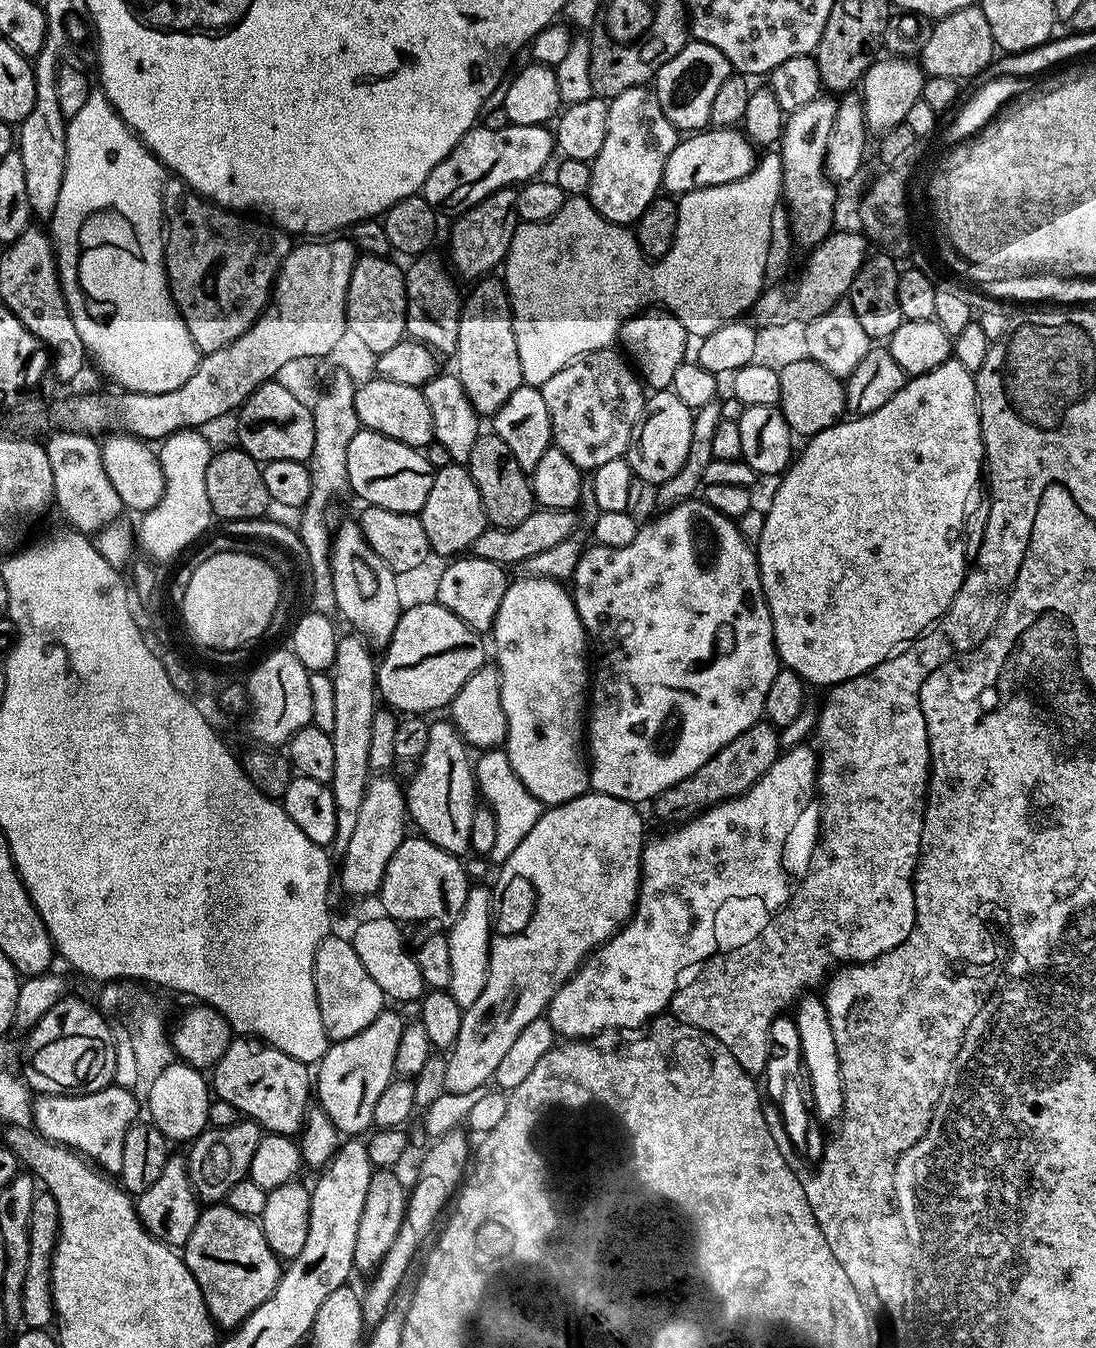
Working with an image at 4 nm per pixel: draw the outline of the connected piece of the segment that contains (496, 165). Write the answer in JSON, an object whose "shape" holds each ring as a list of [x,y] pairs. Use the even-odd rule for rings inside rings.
{"shape":[[[507,124],[505,128],[498,130],[473,126],[460,139],[458,146],[454,146],[454,150],[450,150],[450,154],[442,158],[442,162],[438,162],[434,170],[430,170],[430,178],[426,178],[422,194],[437,213],[466,212],[498,190],[537,179],[543,173],[540,171],[547,166],[552,152],[554,156],[553,133],[542,124],[538,126]]]}

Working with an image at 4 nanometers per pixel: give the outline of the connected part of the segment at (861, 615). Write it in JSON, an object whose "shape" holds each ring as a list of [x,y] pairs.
{"shape":[[[955,358],[942,362],[942,366],[938,366],[938,370],[930,370],[921,376],[911,377],[904,385],[902,390],[898,390],[898,394],[894,394],[894,398],[890,398],[890,402],[886,402],[886,406],[878,406],[878,410],[874,410],[874,414],[866,414],[865,416],[852,416],[845,418],[840,423],[830,426],[826,430],[822,430],[818,434],[814,434],[807,441],[808,444],[804,449],[799,449],[798,455],[788,465],[786,471],[779,477],[780,485],[776,488],[776,493],[772,496],[772,501],[766,505],[764,513],[765,525],[762,528],[762,534],[754,545],[756,561],[760,567],[760,581],[762,582],[762,590],[764,591],[764,601],[768,604],[768,612],[772,616],[772,638],[776,642],[776,654],[779,663],[785,668],[794,670],[794,674],[798,674],[809,685],[825,684],[831,686],[841,684],[850,678],[860,676],[864,672],[870,671],[874,666],[878,666],[887,656],[892,655],[893,651],[901,646],[907,645],[916,639],[917,636],[924,635],[941,616],[947,612],[948,607],[952,605],[952,600],[958,594],[958,590],[962,586],[966,575],[966,563],[964,564],[964,515],[968,512],[968,499],[972,496],[972,491],[976,488],[976,483],[982,480],[982,465],[984,459],[984,439],[980,433],[980,409],[976,403],[976,382],[973,373],[968,372],[967,368]]]}

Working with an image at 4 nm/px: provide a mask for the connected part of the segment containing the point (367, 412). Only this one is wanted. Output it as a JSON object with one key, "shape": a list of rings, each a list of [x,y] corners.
{"shape":[[[371,379],[365,384],[361,383],[354,394],[354,410],[358,410],[361,428],[386,434],[386,438],[394,438],[411,448],[425,448],[434,437],[430,422],[430,406],[426,406],[423,391],[414,386],[406,386],[406,382]]]}

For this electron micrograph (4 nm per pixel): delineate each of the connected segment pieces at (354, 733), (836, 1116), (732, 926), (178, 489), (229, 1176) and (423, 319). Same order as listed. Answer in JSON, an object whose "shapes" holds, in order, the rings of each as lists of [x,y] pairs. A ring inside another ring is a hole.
{"shapes":[[[[359,634],[341,635],[336,641],[336,653],[330,669],[334,686],[334,778],[330,785],[334,806],[338,814],[335,843],[343,846],[350,842],[354,825],[358,822],[358,809],[370,779],[370,722],[378,707],[376,690],[377,657],[367,640]]],[[[805,994],[794,1005],[794,1019],[798,1026],[798,1038],[802,1042],[804,1069],[808,1075],[808,1085],[812,1091],[812,1110],[817,1120],[827,1122],[839,1121],[844,1114],[844,1087],[842,1070],[838,1058],[838,1046],[834,1042],[834,1030],[830,1026],[828,1005],[816,994]]],[[[793,834],[785,840],[780,840],[780,880],[784,880],[784,896],[780,896],[780,904],[768,904],[768,900],[764,900],[760,892],[732,892],[732,896],[724,896],[724,900],[716,904],[716,912],[712,912],[712,957],[758,938],[758,934],[766,930],[770,922],[774,922],[779,912],[790,907],[790,901],[798,892],[797,877],[811,865],[814,850],[820,841],[819,835],[816,834],[800,835]]],[[[182,429],[168,436],[159,447],[161,448],[160,457],[157,457],[156,462],[159,464],[164,478],[163,494],[154,507],[147,509],[141,515],[143,517],[138,526],[136,524],[137,545],[139,549],[141,546],[149,555],[146,555],[149,559],[154,558],[160,562],[172,559],[198,536],[202,535],[207,530],[211,520],[214,520],[212,508],[204,508],[204,512],[196,512],[196,496],[200,496],[200,484],[206,484],[206,468],[213,458],[210,444],[202,435],[204,434],[197,429]]],[[[242,1118],[235,1124],[227,1128],[208,1128],[198,1135],[189,1145],[190,1152],[186,1154],[186,1163],[188,1165],[188,1177],[192,1183],[192,1189],[195,1190],[197,1197],[204,1202],[220,1202],[230,1190],[230,1186],[234,1186],[234,1182],[245,1179],[248,1175],[248,1168],[251,1158],[257,1149],[258,1142],[262,1135],[262,1129],[255,1121]]],[[[425,254],[415,257],[411,261],[412,265],[407,265],[404,273],[404,281],[406,282],[406,298],[408,305],[406,306],[406,333],[411,339],[417,340],[420,344],[432,349],[433,352],[439,354],[441,357],[451,357],[455,353],[458,346],[458,326],[459,316],[462,303],[462,288],[458,283],[457,277],[450,271],[449,265],[444,264],[438,257],[433,254]]]]}

